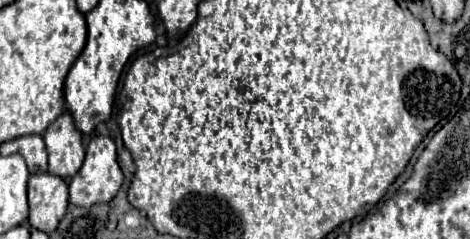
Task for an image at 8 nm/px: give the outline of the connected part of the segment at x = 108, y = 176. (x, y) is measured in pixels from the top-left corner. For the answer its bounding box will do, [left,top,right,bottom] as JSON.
[70,135,122,207]

